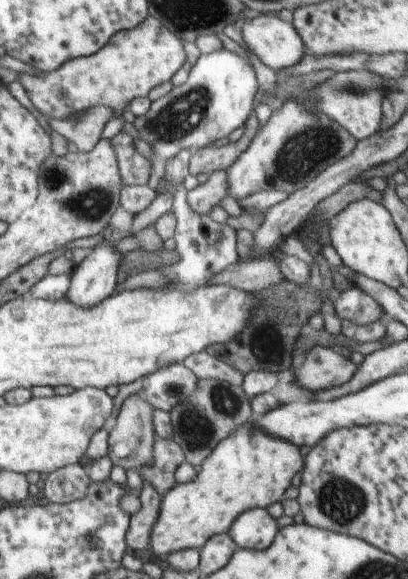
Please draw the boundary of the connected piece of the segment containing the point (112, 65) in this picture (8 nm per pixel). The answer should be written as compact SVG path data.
M148 16L145 22L130 31L118 31L96 54L70 59L56 71L32 75L19 74L19 82L32 104L48 119L67 119L93 106L107 106L113 111L124 111L139 97L169 81L186 60L184 48L176 34Z

